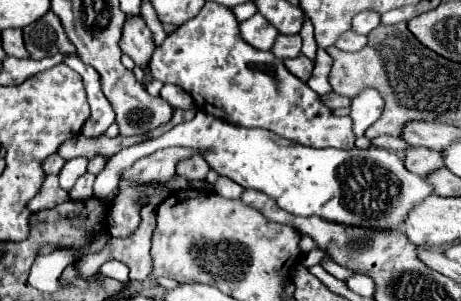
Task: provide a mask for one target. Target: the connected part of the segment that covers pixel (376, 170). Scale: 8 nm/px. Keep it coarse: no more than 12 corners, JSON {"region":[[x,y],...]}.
{"region":[[206,112],[110,156],[168,146],[296,216],[402,230],[432,184],[390,150],[306,148]]}

